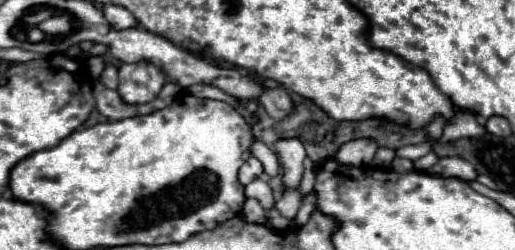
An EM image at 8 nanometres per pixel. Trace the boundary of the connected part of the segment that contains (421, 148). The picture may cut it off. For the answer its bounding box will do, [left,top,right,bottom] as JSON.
[396,143,428,161]

